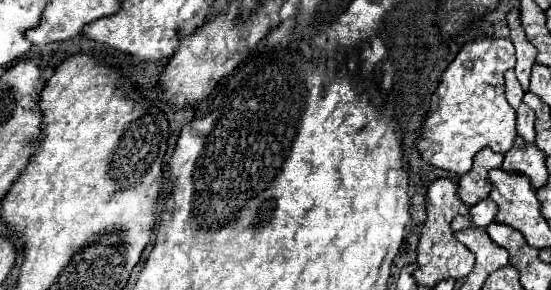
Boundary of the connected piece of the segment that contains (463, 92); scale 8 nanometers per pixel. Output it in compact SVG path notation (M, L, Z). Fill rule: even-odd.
M476 38L466 42L444 70L438 90L432 96L430 114L422 128L422 158L456 174L472 168L472 158L484 146L506 154L516 140L516 112L506 100L504 72L514 68L514 46L508 38Z

